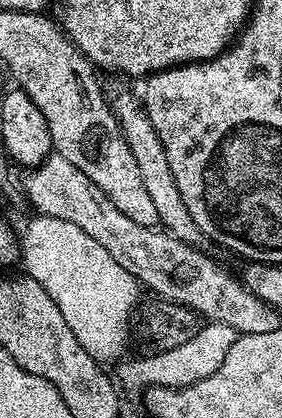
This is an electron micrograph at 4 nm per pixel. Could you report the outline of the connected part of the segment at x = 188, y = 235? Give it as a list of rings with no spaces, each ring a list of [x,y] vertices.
[[[120,93],[115,98],[113,97],[112,108],[118,117],[125,141],[132,148],[132,155],[135,156],[137,165],[140,167],[144,187],[147,188],[148,195],[152,197],[152,203],[155,204],[159,224],[182,242],[203,248],[207,244],[208,238],[200,231],[200,227],[197,227],[196,221],[192,219],[188,207],[184,204],[184,199],[180,196],[177,172],[169,166],[167,152],[164,151],[160,137],[156,135],[155,128],[152,127],[141,100],[139,98],[137,100],[130,93]]]

